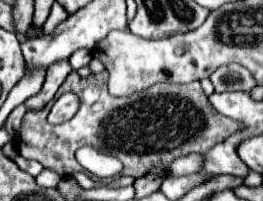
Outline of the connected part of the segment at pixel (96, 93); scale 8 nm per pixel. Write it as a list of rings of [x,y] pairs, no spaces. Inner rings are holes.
[[[73,71],[43,111],[27,111],[21,133],[17,137],[17,151],[21,157],[35,159],[45,169],[51,169],[61,177],[69,177],[77,171],[85,171],[77,163],[75,151],[83,145],[99,145],[109,155],[121,159],[121,163],[125,165],[123,175],[139,179],[145,177],[153,167],[167,171],[169,163],[181,155],[205,153],[213,145],[225,141],[229,135],[241,129],[241,123],[217,113],[211,107],[199,81],[187,85],[159,83],[153,85],[149,91],[135,93],[133,97],[113,97],[107,91],[107,71],[89,75],[87,79],[79,77]],[[65,91],[73,91],[75,95],[79,95],[81,107],[69,123],[51,125],[47,121],[50,109]]]

